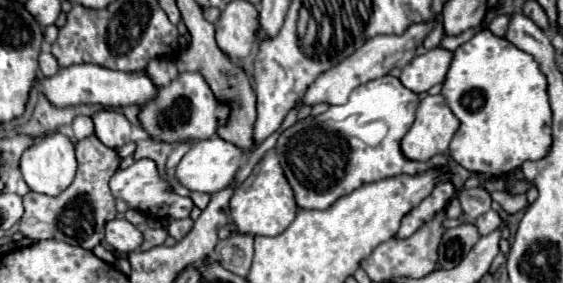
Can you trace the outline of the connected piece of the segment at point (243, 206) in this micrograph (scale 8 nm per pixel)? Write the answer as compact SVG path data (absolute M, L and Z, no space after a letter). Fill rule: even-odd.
M276 150L264 154L264 158L254 166L246 182L230 198L230 218L236 230L250 236L278 236L282 234L296 216L296 202L288 180L278 164Z

